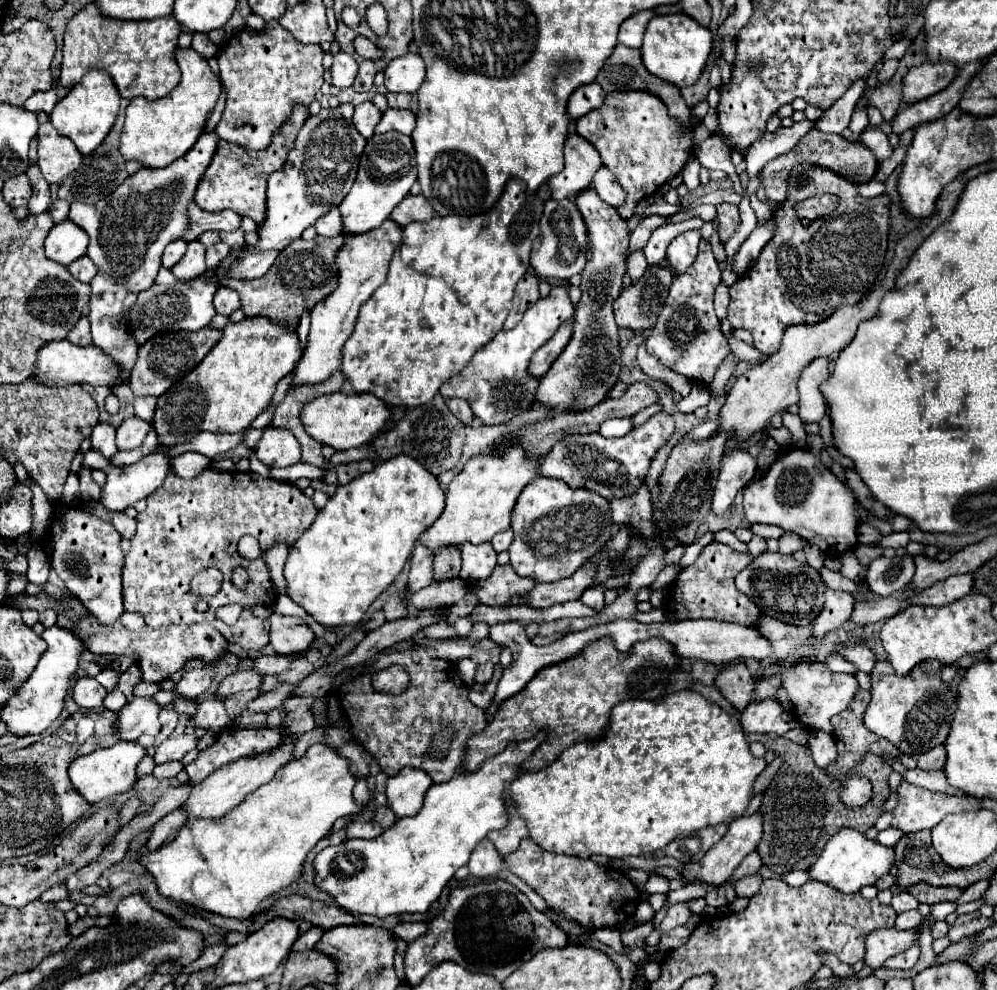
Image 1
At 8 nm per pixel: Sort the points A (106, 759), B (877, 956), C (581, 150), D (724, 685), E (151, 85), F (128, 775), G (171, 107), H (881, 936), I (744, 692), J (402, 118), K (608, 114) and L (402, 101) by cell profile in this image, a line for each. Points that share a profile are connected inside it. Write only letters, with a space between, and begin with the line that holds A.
A F
B H
C
D I
E
G
J
K
L

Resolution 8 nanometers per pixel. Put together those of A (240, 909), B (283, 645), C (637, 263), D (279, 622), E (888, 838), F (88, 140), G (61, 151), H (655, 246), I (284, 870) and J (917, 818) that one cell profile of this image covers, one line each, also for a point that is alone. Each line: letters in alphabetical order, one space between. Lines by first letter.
A I
B D
C
E
F
G
H
J

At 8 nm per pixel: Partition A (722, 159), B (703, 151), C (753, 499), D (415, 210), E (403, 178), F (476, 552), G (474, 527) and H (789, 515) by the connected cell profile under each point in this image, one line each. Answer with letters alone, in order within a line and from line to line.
A B
C H
D
E
F
G

